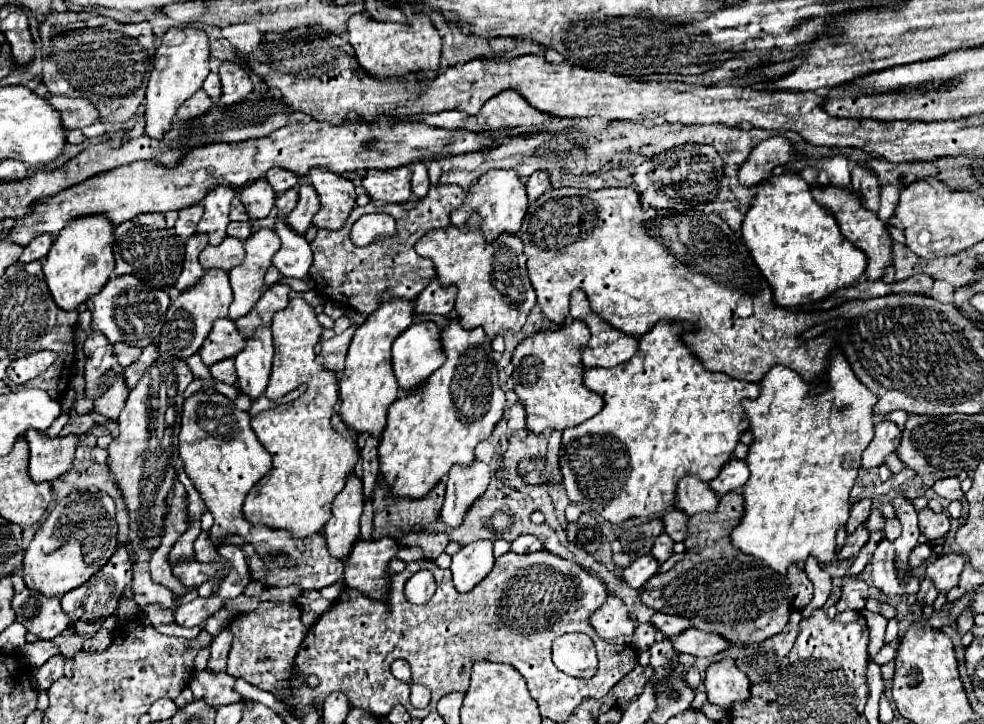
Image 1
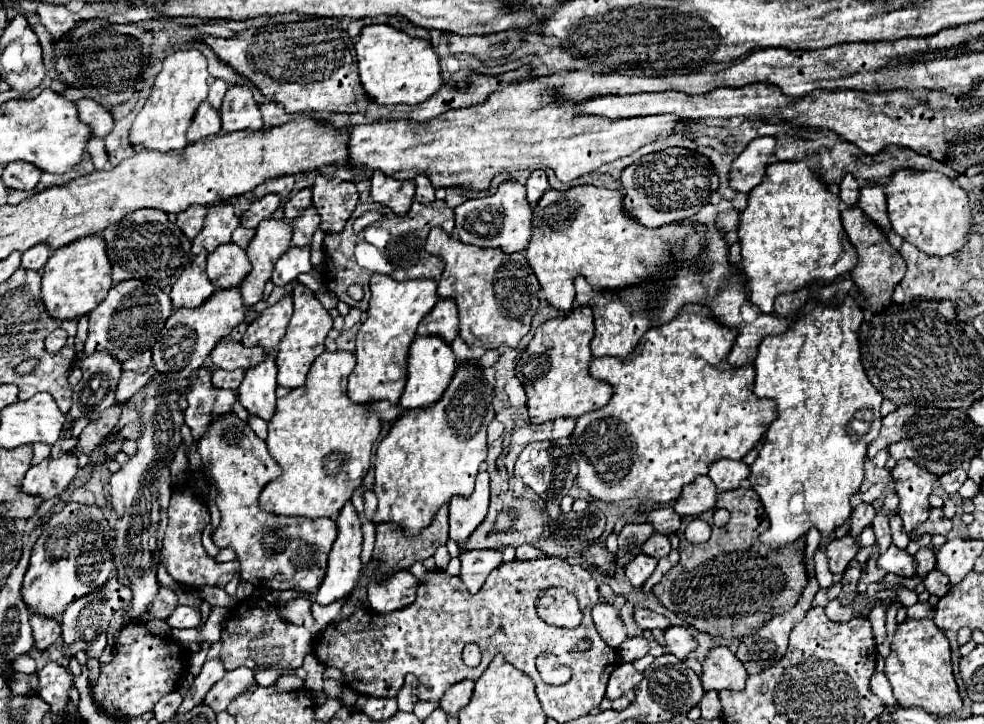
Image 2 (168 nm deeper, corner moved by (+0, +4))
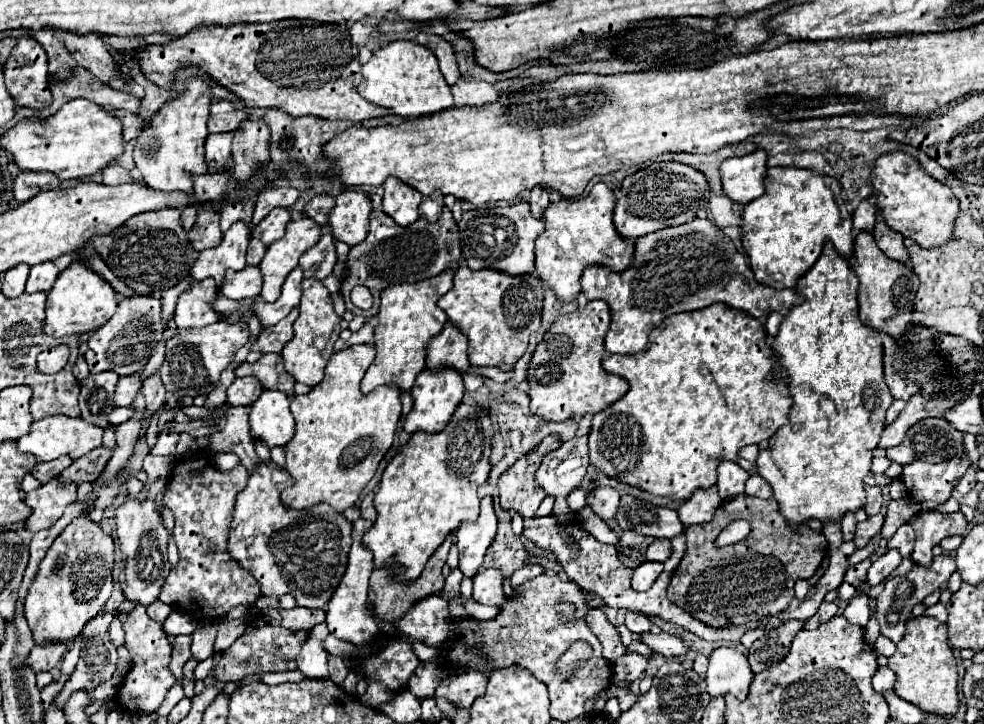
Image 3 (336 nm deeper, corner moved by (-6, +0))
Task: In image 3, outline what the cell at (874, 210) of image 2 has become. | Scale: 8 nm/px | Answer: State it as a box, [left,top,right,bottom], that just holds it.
[873,213,907,263]

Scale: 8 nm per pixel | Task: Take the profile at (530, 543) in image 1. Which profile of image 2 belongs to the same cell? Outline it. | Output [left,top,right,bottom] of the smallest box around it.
[517,545,543,561]

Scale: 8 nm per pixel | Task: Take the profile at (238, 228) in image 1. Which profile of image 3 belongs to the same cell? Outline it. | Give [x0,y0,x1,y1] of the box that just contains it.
[247,239,265,265]

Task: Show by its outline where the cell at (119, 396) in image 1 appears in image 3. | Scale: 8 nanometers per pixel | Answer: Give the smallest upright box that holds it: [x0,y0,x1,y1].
[61,447,113,483]

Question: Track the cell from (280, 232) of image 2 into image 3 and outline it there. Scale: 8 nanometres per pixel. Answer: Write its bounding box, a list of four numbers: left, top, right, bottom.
[259,217,321,301]

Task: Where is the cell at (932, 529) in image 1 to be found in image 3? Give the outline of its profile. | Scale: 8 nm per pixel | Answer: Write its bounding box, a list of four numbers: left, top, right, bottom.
[911,511,967,565]

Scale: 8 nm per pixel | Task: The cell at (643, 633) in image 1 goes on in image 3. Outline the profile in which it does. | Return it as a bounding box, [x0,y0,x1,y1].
[613,653,649,681]

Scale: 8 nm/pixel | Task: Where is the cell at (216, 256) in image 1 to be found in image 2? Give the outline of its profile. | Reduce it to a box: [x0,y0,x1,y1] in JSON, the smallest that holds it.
[207,243,251,289]

